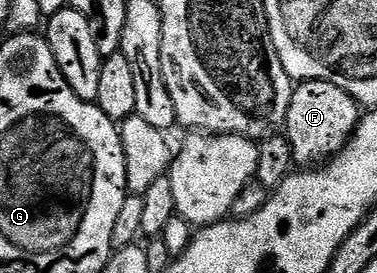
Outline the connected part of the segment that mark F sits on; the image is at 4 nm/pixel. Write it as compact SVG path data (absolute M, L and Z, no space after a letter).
M298 81L284 126L295 162L302 167L318 167L338 154L358 126L360 112L354 97L334 81Z

